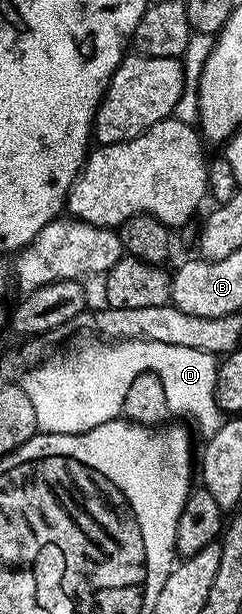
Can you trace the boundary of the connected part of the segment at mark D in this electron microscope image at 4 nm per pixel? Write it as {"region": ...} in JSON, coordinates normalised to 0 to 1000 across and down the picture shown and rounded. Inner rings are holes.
{"region":[[[455,554],[438,564],[355,564],[310,583],[260,590],[190,586],[112,601],[87,611],[95,638],[132,651],[149,691],[178,707],[343,707],[434,687],[467,687],[504,673],[512,643],[545,619],[624,606],[678,625],[678,645],[711,664],[756,661],[785,668],[785,681],[818,692],[835,710],[864,710],[909,697],[926,671],[893,651],[893,612],[905,585],[810,567],[744,567],[727,560],[645,560],[628,554]]]}

